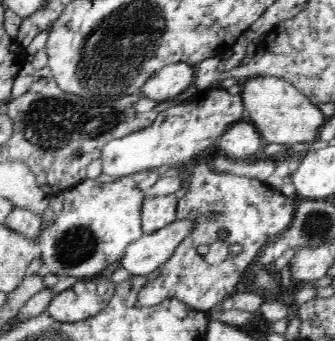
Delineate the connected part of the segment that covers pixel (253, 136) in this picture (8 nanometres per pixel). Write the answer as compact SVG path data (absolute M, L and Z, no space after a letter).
M240 121L231 124L222 136L217 138L216 144L220 148L219 152L225 154L228 159L242 161L254 156L266 142L252 122Z

